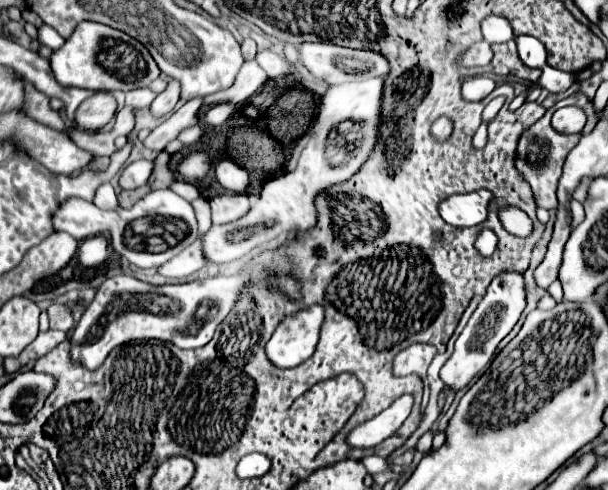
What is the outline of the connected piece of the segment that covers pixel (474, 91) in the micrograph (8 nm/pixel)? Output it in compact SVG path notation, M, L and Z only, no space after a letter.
M475 76L475 78L467 78L463 82L463 98L465 100L483 100L485 96L489 96L495 88L495 80L487 78L487 76Z

